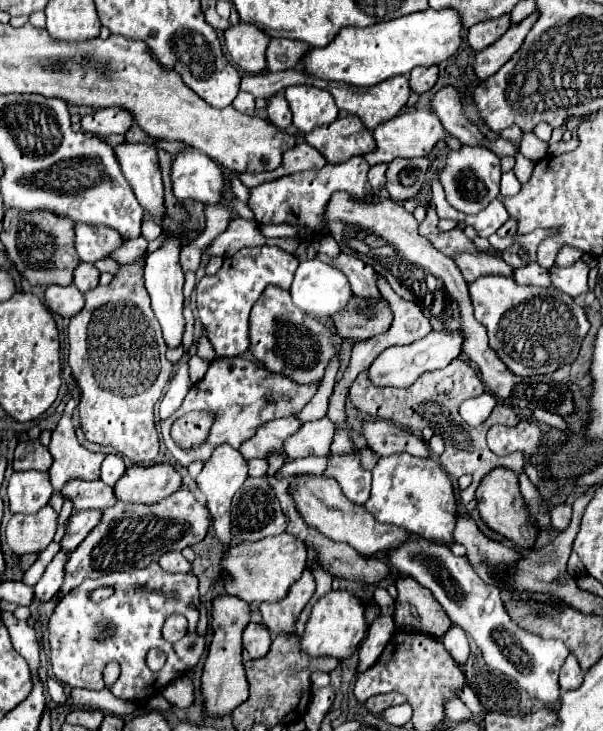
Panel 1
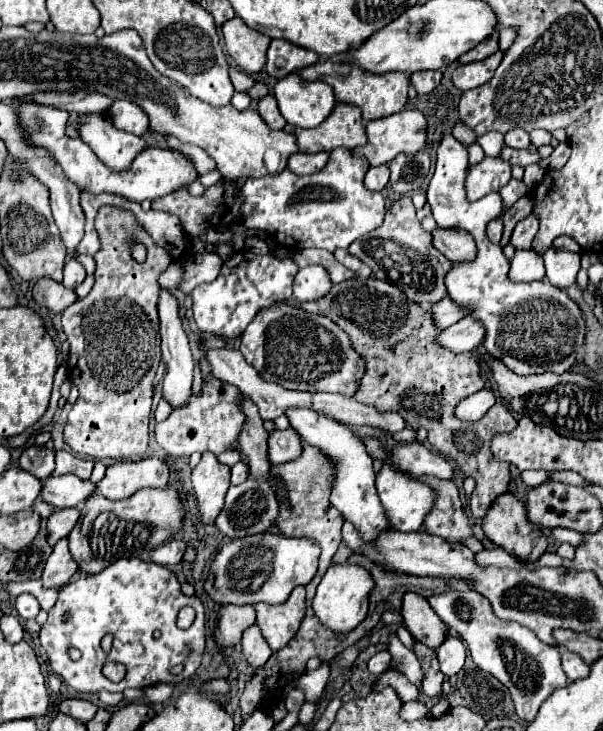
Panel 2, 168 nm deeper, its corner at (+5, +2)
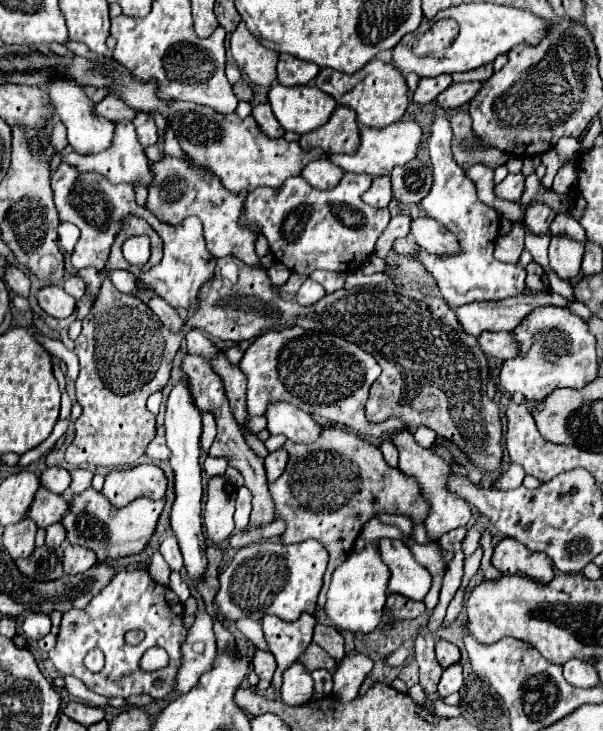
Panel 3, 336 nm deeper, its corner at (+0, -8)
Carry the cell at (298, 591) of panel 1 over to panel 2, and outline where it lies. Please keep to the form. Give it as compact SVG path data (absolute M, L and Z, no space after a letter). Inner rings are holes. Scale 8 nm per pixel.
M297 586L289 600L281 606L255 604L255 612L261 634L269 642L271 650L277 652L287 646L299 630L299 624L305 616L305 588Z

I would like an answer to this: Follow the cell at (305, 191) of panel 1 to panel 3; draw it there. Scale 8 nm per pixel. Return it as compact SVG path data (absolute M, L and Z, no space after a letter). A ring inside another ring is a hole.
M346 172L340 180L340 184L332 190L316 190L310 184L306 184L300 176L286 180L282 188L268 188L260 186L250 192L246 198L246 210L244 210L244 224L258 228L270 244L270 250L274 258L282 264L286 264L296 274L310 274L314 270L334 270L334 272L350 272L360 268L372 254L376 240L382 236L390 222L388 208L372 208L366 202L362 202L362 194L370 188L372 176L364 174L350 174Z

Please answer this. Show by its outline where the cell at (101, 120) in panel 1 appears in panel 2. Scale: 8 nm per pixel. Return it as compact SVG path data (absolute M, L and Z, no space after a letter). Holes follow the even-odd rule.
M115 100L113 106L107 110L107 114L113 118L115 126L119 130L143 136L149 130L149 118L147 114L133 102L127 100Z

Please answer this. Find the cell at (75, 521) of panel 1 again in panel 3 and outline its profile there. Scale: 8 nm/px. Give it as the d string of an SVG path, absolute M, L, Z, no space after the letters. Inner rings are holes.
M58 522L46 528L46 546L60 548L60 544L66 540L66 528Z

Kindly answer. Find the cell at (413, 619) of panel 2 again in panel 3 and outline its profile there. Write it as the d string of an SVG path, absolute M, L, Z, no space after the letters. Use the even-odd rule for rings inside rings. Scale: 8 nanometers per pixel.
M436 640L434 650L436 650L436 658L438 658L442 668L456 664L460 660L460 650L454 644L450 644L448 640Z

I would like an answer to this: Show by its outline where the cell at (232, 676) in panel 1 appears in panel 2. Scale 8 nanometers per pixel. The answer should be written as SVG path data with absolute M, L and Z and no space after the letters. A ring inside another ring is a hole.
M221 606L219 622L215 628L217 644L235 646L241 642L243 632L255 624L253 606Z

